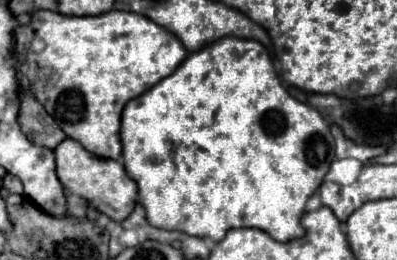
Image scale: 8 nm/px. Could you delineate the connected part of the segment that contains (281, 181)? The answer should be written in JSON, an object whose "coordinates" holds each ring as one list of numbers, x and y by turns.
{"coordinates":[[225,37,211,45,205,45,201,51,189,53,189,57,175,69,173,75,161,79,155,87,145,91,141,97,131,99,125,105,123,117,121,117,121,143,123,143,123,161,125,161,127,175,131,175,131,179,137,184,137,201,145,207,149,223,153,227,181,231,181,233,201,237,201,239,213,239,215,243,219,243,219,239,223,239,223,235,227,235,227,231,235,227,261,229,281,243,287,243,291,239,301,239,305,235,303,225,301,225,301,219,305,215,305,203,319,189,331,163,335,161,335,141,323,115,311,105,293,99,281,87,275,75,271,57,259,41,237,39,237,37]]}

